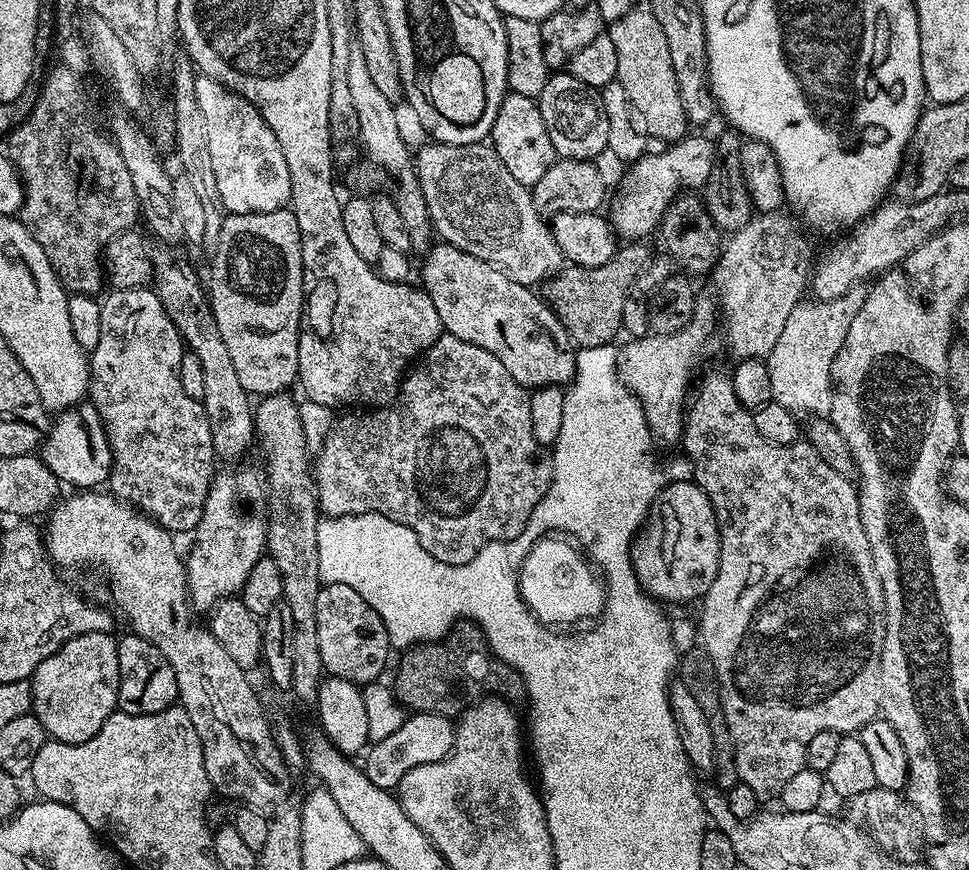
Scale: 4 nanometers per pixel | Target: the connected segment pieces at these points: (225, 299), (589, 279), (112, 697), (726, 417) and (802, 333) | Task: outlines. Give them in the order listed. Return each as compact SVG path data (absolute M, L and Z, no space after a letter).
M288 206L273 212L225 215L214 252L210 303L222 342L226 342L226 350L230 350L238 382L256 398L291 389L291 384L295 385L298 380L298 342L304 315L304 267L298 218L294 218Z
M631 241L629 244L621 245L615 254L615 257L598 267L578 267L576 265L567 265L560 269L552 277L543 281L540 288L541 299L562 322L569 336L573 341L583 348L590 346L600 346L613 343L616 334L620 334L623 324L621 322L622 306L629 299L632 284L638 278L653 257L653 251L646 246L643 241Z
M87 632L66 642L37 666L30 677L31 715L42 722L45 733L67 744L86 742L102 730L106 718L117 711L118 650L107 632Z
M727 371L708 372L701 378L700 385L698 384L699 380L686 404L682 449L684 448L683 455L692 463L691 479L710 498L720 531L718 574L699 605L701 608L700 616L698 615L698 636L703 648L710 654L710 662L714 662L716 682L720 685L724 721L732 739L738 780L750 786L760 802L766 802L771 796L779 797L786 782L805 768L806 746L810 746L811 740L817 734L823 732L856 734L862 726L866 726L866 722L877 719L880 712L880 663L884 645L882 582L878 578L878 570L874 570L874 558L870 550L870 542L866 538L866 530L862 530L860 494L857 485L851 480L842 478L838 470L826 466L826 462L822 462L822 454L818 454L818 450L814 450L812 444L766 442L766 438L762 438L762 434L754 430L752 412L744 408L742 402L738 402L738 394L734 394L732 377Z
M861 282L852 286L840 298L827 301L806 300L795 304L786 318L777 345L766 358L772 399L797 414L806 412L808 416L826 416L831 413L834 358L846 340L855 315L866 302L868 289Z

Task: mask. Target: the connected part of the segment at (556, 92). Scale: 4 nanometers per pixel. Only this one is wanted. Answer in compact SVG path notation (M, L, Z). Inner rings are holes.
M556 70L549 75L538 103L542 122L546 122L546 131L550 134L550 142L554 142L557 157L565 160L595 161L596 155L607 149L606 110L597 89L574 78L569 72Z

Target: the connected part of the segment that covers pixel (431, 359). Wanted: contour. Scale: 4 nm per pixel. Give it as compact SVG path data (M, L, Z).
M442 334L428 349L426 359L428 359L428 364L417 363L407 373L402 384L404 397L399 402L380 406L375 410L352 410L349 411L352 412L349 416L337 415L333 419L331 428L327 429L326 442L320 447L314 460L316 495L320 502L321 513L325 517L357 516L358 514L377 512L402 526L412 528L418 542L422 542L424 549L434 558L447 564L469 564L492 541L510 540L512 537L522 534L530 514L534 514L538 502L542 502L546 490L552 484L552 465L547 459L536 461L538 445L530 426L529 389L523 388L512 377L510 370L506 370L506 366L502 366L502 362L498 362L498 358L494 358L494 354L490 354L490 350L482 350L482 346L462 342L462 338Z

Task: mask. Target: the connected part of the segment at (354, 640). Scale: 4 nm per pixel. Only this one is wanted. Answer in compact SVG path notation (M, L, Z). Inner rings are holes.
M324 584L318 590L318 647L325 673L367 686L379 681L388 664L388 631L382 618L358 594L345 584Z

